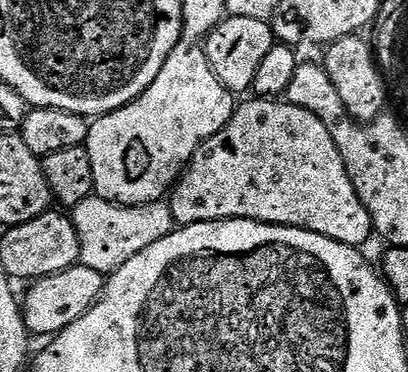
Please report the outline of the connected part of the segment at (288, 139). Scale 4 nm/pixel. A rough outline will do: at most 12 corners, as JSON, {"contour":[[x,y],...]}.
{"contour":[[237,103],[170,193],[177,225],[373,239],[330,130]]}

